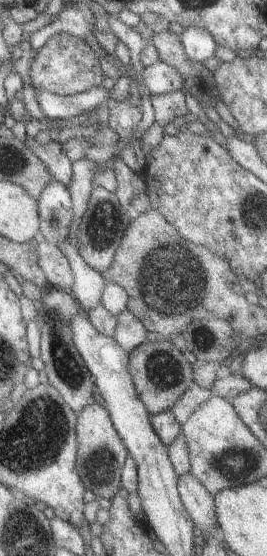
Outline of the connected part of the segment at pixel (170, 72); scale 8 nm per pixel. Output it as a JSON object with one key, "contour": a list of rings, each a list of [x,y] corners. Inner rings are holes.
{"contour":[[[158,60],[152,65],[145,66],[144,71],[142,71],[142,85],[150,91],[152,96],[162,95],[182,90],[184,79],[176,69],[172,69],[164,61]]]}

